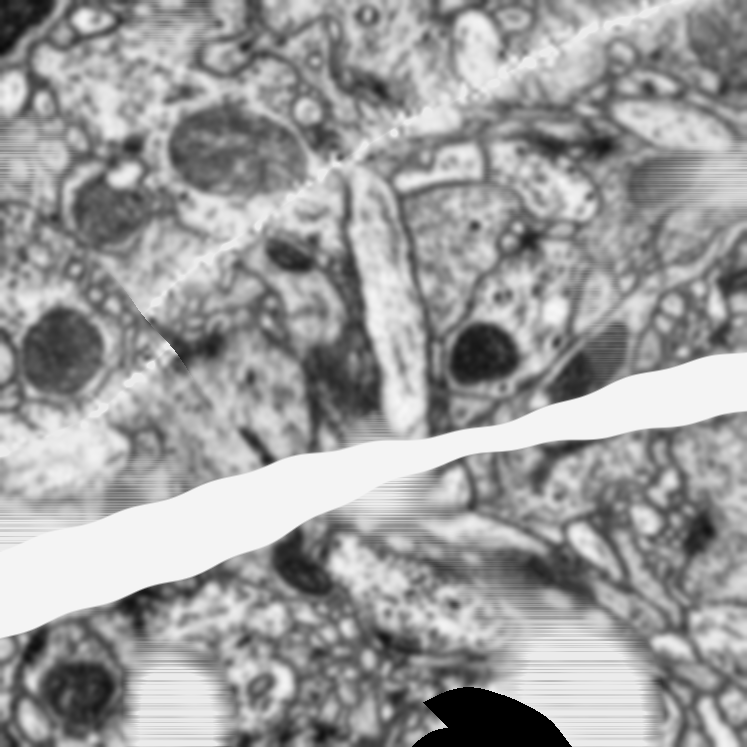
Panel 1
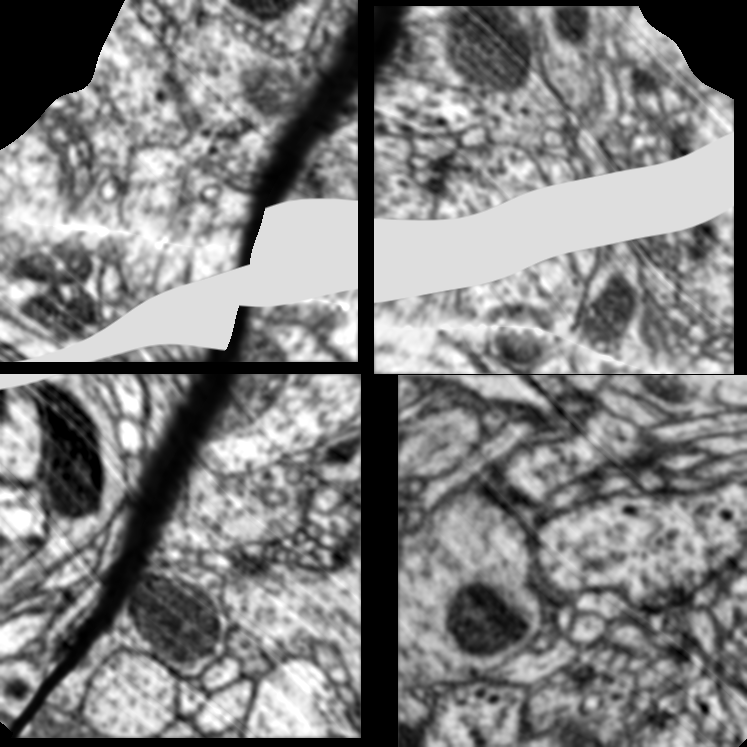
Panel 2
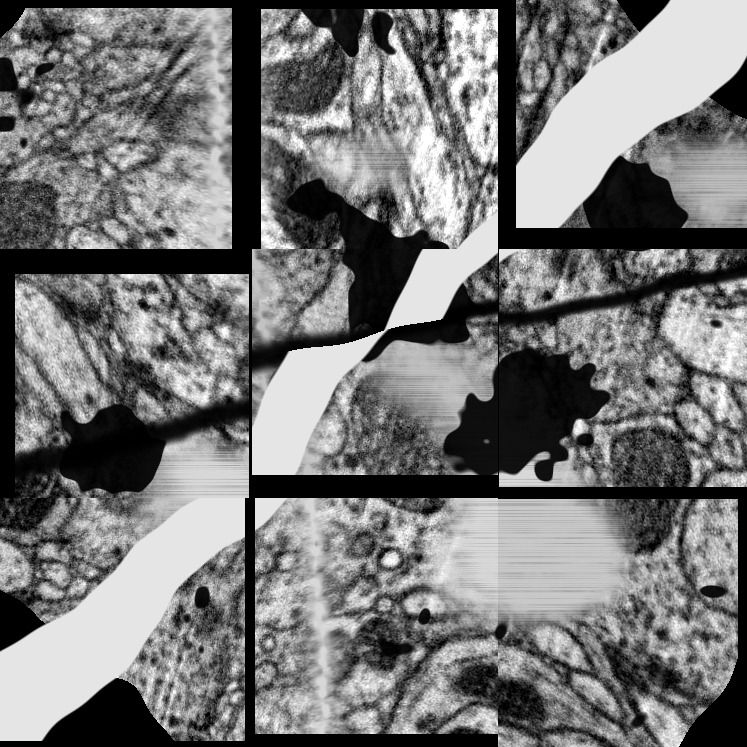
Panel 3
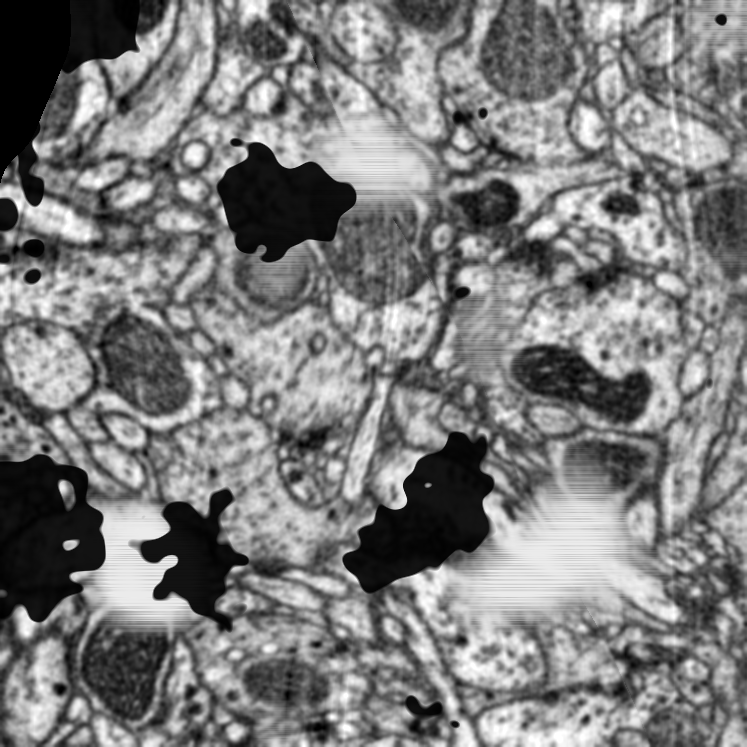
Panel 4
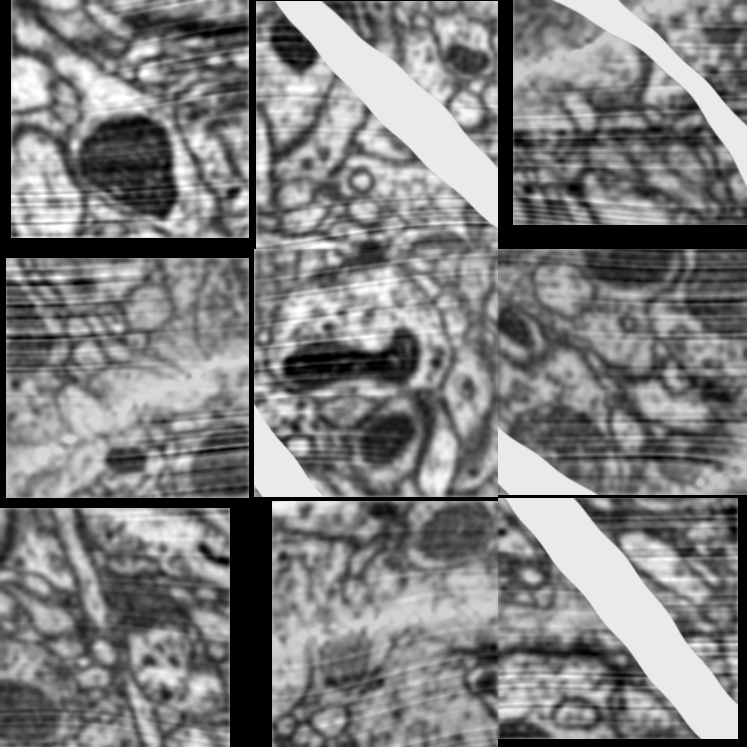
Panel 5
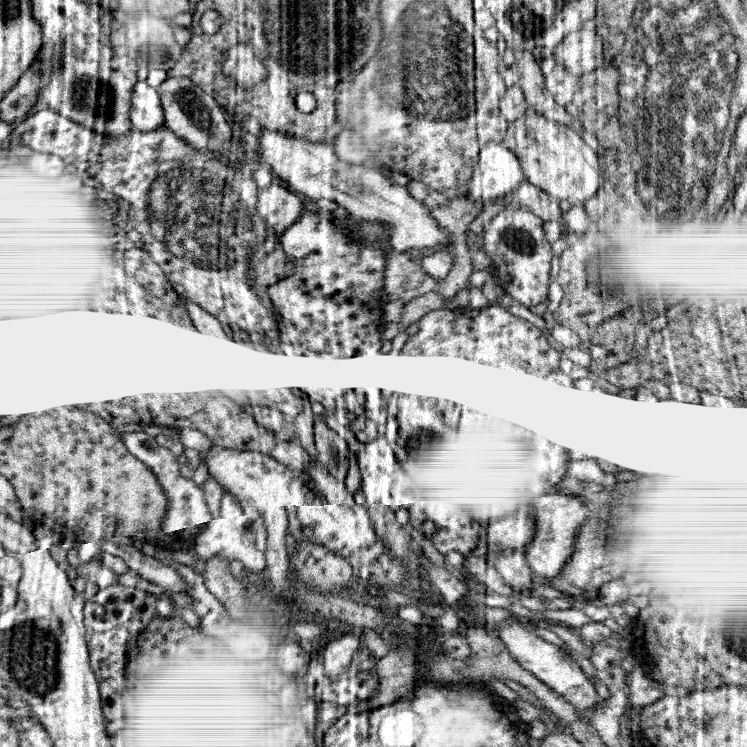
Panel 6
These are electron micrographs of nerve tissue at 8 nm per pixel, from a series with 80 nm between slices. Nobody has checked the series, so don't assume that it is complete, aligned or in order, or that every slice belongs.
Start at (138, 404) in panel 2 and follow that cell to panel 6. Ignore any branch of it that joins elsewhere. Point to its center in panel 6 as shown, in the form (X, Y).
(144, 106)

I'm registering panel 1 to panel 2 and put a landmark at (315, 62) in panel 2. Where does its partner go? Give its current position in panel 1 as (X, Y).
(457, 24)

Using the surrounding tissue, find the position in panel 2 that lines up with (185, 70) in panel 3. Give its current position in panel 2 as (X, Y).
(657, 314)

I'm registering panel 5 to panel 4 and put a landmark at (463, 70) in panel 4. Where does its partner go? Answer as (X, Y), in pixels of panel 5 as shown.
(675, 308)

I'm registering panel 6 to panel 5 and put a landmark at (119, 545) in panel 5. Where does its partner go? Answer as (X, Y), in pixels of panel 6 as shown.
(316, 541)

